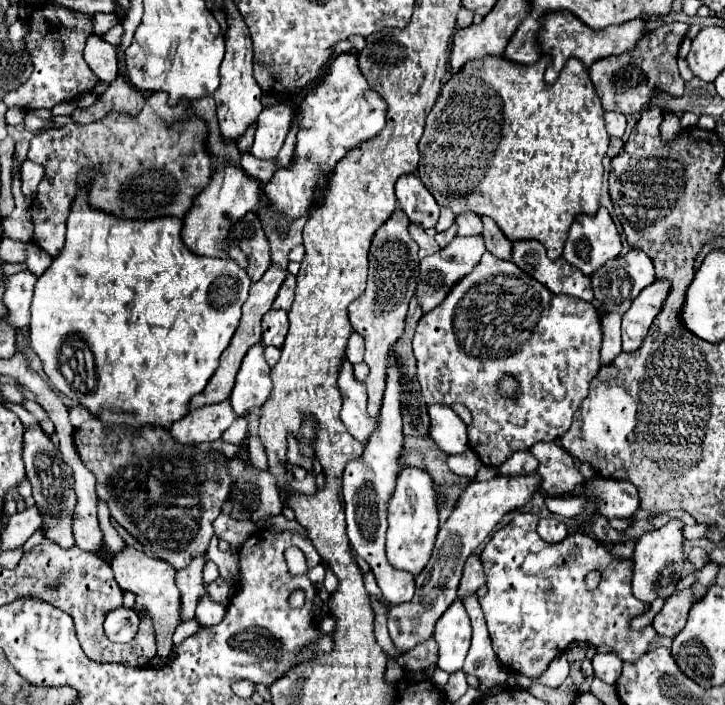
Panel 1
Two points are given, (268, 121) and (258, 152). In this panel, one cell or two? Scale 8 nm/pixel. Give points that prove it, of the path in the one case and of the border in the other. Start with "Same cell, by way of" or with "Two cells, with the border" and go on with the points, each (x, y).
Same cell, by way of (263, 142)

